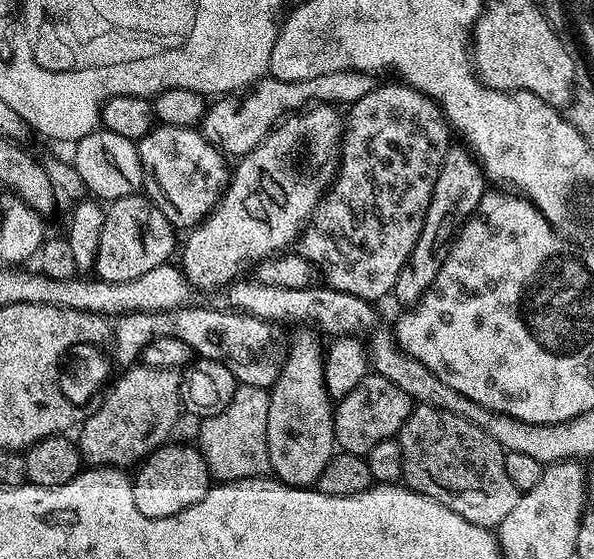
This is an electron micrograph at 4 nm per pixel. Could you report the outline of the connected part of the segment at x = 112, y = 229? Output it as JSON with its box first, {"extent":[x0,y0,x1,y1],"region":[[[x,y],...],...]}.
{"extent":[95,193,178,282],"region":[[[136,193],[111,201],[105,209],[95,275],[106,282],[130,282],[142,278],[142,274],[154,270],[154,266],[169,263],[175,255],[178,240],[176,244],[174,235],[175,228],[147,195]]]}

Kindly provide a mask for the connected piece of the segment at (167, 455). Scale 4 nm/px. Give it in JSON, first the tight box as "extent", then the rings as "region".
{"extent":[131,443,210,518],"region":[[[165,443],[151,452],[135,469],[131,477],[134,490],[134,506],[138,506],[138,514],[146,518],[166,518],[194,506],[194,502],[202,502],[210,487],[210,475],[207,462],[199,447],[188,444]]]}

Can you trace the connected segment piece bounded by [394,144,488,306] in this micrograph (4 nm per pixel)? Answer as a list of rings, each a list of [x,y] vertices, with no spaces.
[[[460,144],[449,147],[434,184],[426,218],[423,219],[422,233],[418,236],[410,258],[406,258],[405,265],[398,274],[394,296],[397,296],[404,306],[417,304],[428,293],[446,262],[453,238],[469,217],[475,215],[476,208],[487,190],[488,179],[484,169],[471,151]]]

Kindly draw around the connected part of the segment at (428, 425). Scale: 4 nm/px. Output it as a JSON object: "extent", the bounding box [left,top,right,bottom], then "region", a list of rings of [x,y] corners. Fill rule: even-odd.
{"extent":[398,404,521,530],"region":[[[416,404],[401,426],[398,439],[402,450],[403,483],[413,492],[422,492],[434,498],[434,502],[454,510],[454,514],[462,514],[466,522],[496,530],[502,518],[506,518],[514,511],[514,506],[518,506],[521,492],[518,486],[514,486],[514,482],[510,482],[510,474],[506,474],[504,449],[498,446],[498,442],[494,442],[494,438],[490,438],[490,434],[474,426],[474,422],[458,414],[450,414],[450,410],[438,410],[429,404]]]}

